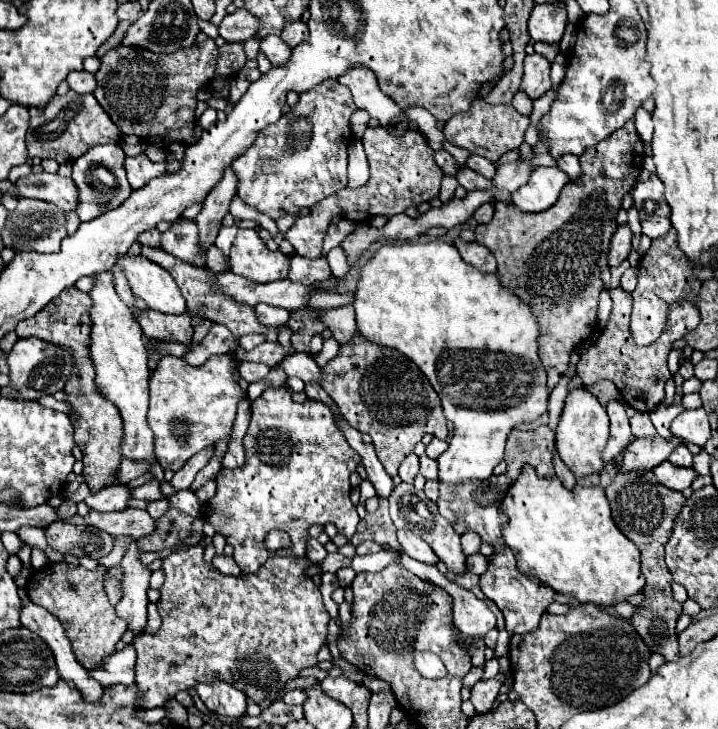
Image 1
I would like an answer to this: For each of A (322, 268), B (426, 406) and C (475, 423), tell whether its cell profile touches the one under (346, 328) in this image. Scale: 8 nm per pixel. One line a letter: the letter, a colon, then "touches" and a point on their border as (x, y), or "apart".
A: apart
B: touches (350, 340)
C: touches (355, 318)

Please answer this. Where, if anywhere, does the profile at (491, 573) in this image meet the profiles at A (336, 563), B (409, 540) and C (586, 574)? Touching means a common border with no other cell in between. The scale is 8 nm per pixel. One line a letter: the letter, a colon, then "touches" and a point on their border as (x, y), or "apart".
A: apart
B: apart
C: touches (528, 574)

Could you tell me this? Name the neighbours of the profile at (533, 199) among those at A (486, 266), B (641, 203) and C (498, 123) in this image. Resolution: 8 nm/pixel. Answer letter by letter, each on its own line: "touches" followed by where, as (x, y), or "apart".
A: apart
B: apart
C: apart

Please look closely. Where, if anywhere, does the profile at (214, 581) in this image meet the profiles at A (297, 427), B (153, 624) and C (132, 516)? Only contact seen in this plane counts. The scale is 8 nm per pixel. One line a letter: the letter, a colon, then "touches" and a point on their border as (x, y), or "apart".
A: touches (258, 568)
B: touches (160, 624)
C: apart

